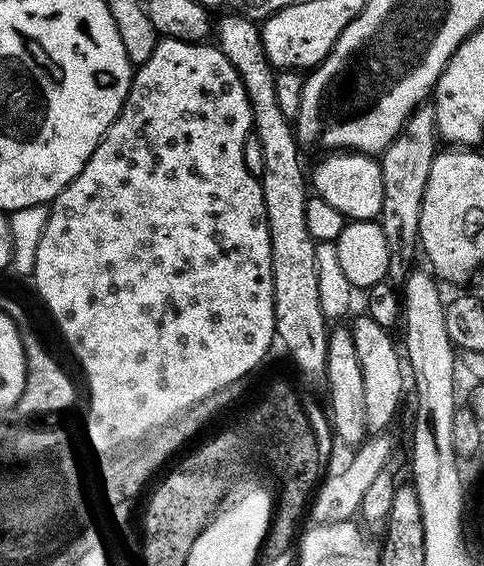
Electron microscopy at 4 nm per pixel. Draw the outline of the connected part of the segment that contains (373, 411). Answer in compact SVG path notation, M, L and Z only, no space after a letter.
M366 313L351 327L351 347L355 350L357 369L362 374L365 387L365 425L368 432L383 433L395 419L399 402L403 399L403 379L405 383L405 363L400 348L391 340L392 332L377 325Z

